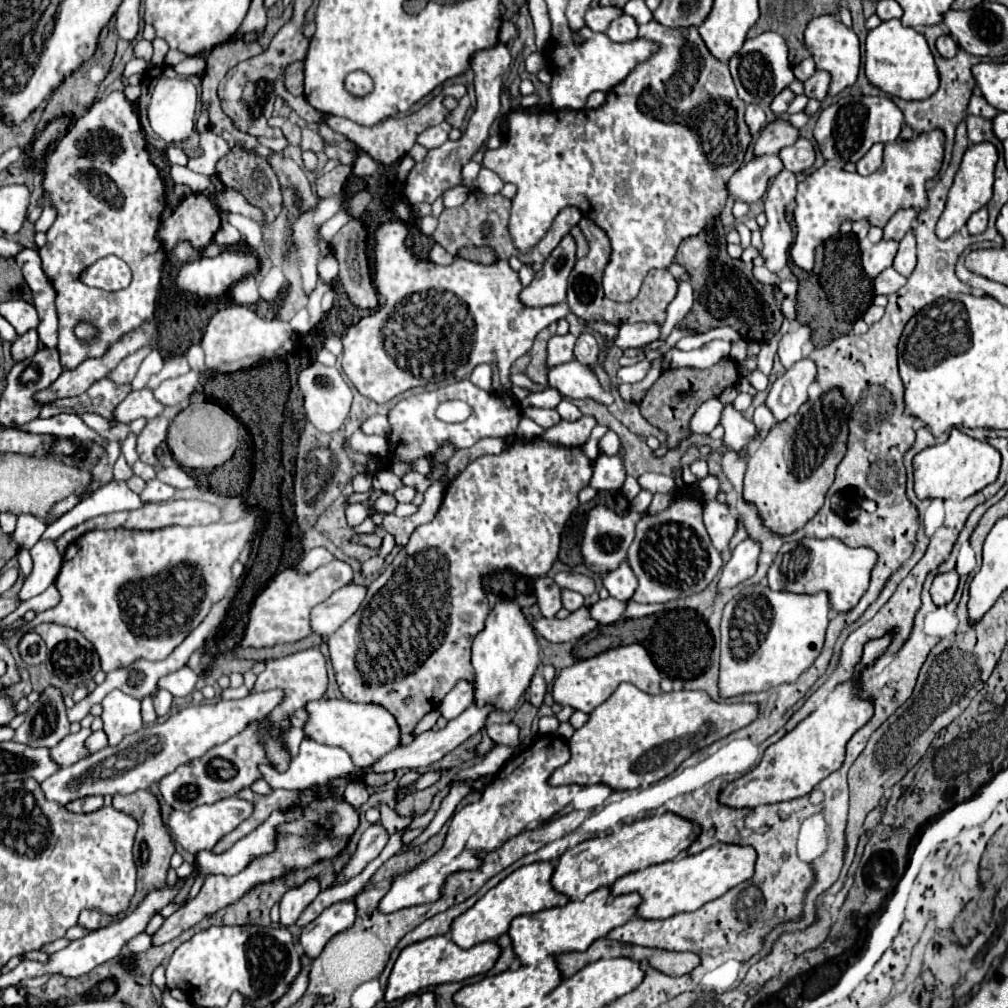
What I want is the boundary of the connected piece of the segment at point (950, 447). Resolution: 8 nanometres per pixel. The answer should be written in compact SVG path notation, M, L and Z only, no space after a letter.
M953 429L945 443L923 449L913 459L915 493L919 499L955 499L963 501L991 485L1001 467L1001 455L987 441L977 441L959 429Z

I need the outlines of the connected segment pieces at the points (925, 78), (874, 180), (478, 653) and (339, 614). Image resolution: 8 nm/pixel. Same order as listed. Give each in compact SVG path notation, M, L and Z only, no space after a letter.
M899 19L883 21L879 27L871 29L867 35L865 49L865 75L875 87L885 91L887 95L913 101L927 99L939 89L939 73L927 39L923 37L923 33L911 27L903 27Z
M935 129L917 135L915 139L887 143L883 165L873 175L861 177L859 173L849 173L827 163L813 171L807 181L797 185L797 207L793 211L795 241L789 251L793 263L805 271L811 271L815 263L815 247L835 235L847 217L851 221L869 219L871 225L885 227L887 219L891 219L891 215L903 207L923 211L927 207L925 183L931 181L941 169L943 145L943 131Z
M505 599L491 609L485 629L473 639L471 663L475 667L475 703L493 703L495 709L501 711L515 709L539 667L539 643L535 631L515 599Z
M347 583L339 591L335 591L329 599L319 603L311 611L311 629L313 633L323 635L325 639L331 637L363 603L363 595L367 593L365 585Z

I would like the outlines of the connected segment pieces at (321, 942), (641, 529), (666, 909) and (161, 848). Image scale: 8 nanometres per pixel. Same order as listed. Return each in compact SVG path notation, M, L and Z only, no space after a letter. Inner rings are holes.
M355 899L337 901L337 903L329 905L315 921L311 921L309 925L303 927L301 947L303 947L305 955L309 959L315 959L333 935L349 929L355 923L355 917L357 917Z
M683 487L675 493L671 507L655 515L643 511L635 527L635 539L629 547L627 563L639 579L639 587L633 595L633 601L637 603L665 603L703 591L717 575L723 561L703 527L701 493Z
M715 843L697 855L677 857L673 861L657 863L647 869L629 873L617 879L611 891L613 895L637 891L643 897L643 905L639 905L637 915L645 919L665 919L681 911L695 911L701 905L727 893L731 887L747 881L755 873L755 859L757 851L749 845Z
M135 791L131 795L115 795L113 797L113 807L117 811L123 811L127 815L131 815L137 823L137 839L135 839L135 863L137 863L137 893L133 895L128 909L117 915L118 918L127 916L137 908L137 903L153 889L163 887L165 877L167 877L167 869L169 869L169 859L175 853L175 843L167 831L167 827L163 825L161 819L161 807L157 797L151 791Z

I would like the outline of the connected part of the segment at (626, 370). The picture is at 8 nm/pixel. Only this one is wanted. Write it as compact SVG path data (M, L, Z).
M649 351L645 361L635 363L635 365L631 365L631 367L621 367L619 373L617 373L617 381L619 381L619 383L639 383L639 381L647 375L649 363L651 363L651 359L655 359L655 357L657 357L657 351Z

